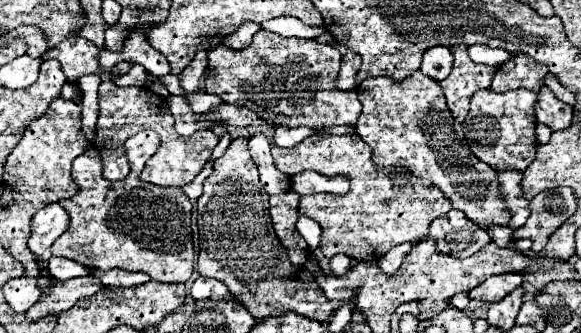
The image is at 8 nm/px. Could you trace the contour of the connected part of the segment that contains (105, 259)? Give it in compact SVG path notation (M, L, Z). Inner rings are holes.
M153 130L131 136L125 142L131 172L125 180L119 180L119 182L109 182L103 178L101 156L95 148L89 148L81 156L75 158L73 180L79 184L79 192L77 192L77 196L73 196L69 200L61 200L61 206L71 216L71 226L53 244L53 256L75 260L89 270L121 268L121 270L129 270L129 272L145 272L153 280L169 282L169 284L187 282L191 278L193 264L195 264L195 250L193 250L193 242L191 242L191 210L193 210L191 200L183 194L181 188L161 188L161 186L139 180L139 174L141 174L145 162L157 152L159 144L161 144L161 138Z

